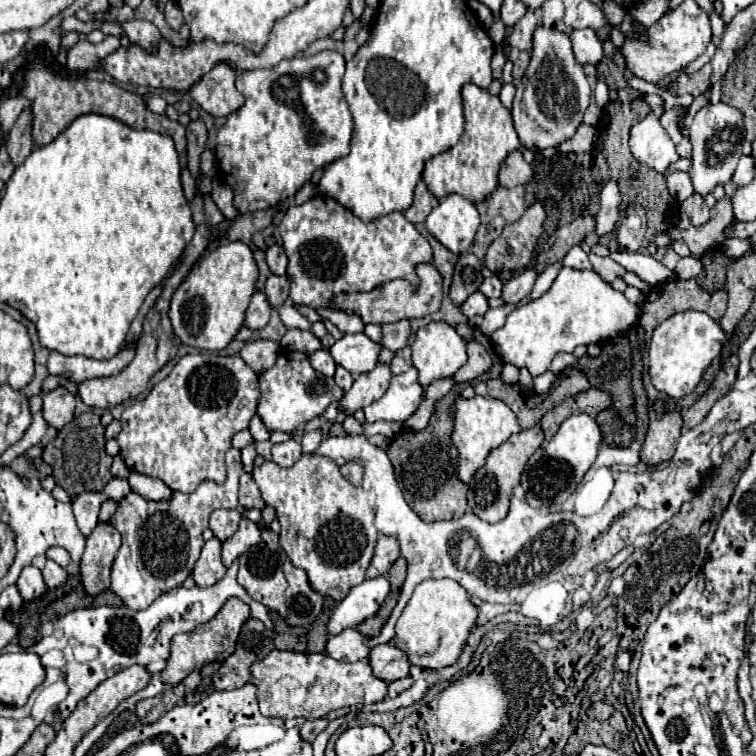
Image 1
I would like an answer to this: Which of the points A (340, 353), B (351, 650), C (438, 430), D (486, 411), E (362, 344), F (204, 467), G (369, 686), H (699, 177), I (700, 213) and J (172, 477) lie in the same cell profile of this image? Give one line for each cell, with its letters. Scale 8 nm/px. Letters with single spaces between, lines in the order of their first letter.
A E
B
C
D
F J
G
H
I

